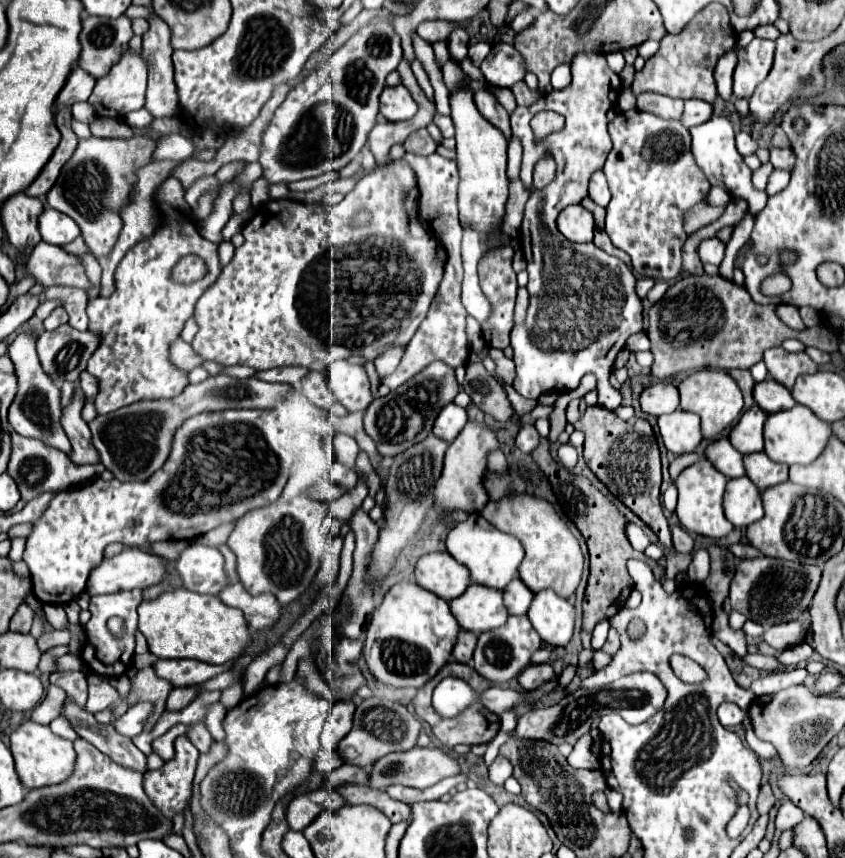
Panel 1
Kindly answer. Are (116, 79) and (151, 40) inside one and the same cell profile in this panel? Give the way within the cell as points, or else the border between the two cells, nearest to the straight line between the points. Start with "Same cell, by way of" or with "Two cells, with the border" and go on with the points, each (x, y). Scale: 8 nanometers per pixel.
Two cells, with the border (141, 51), (143, 53), (143, 58), (146, 58), (147, 62), (149, 63), (146, 105), (144, 105), (144, 108)

